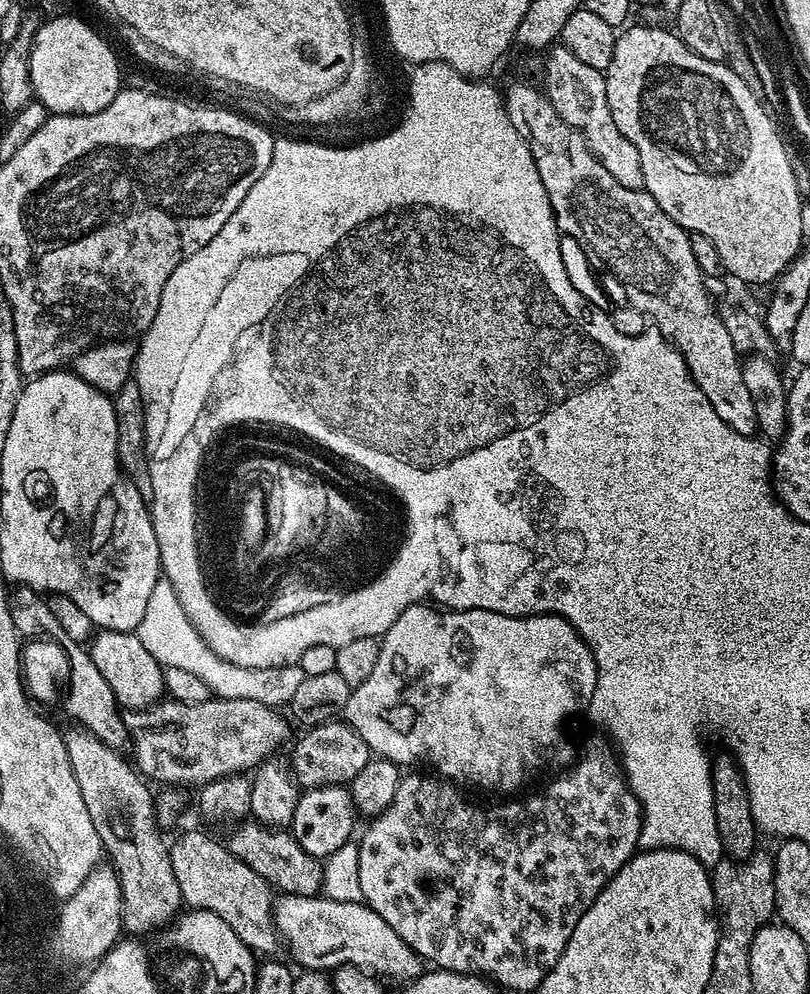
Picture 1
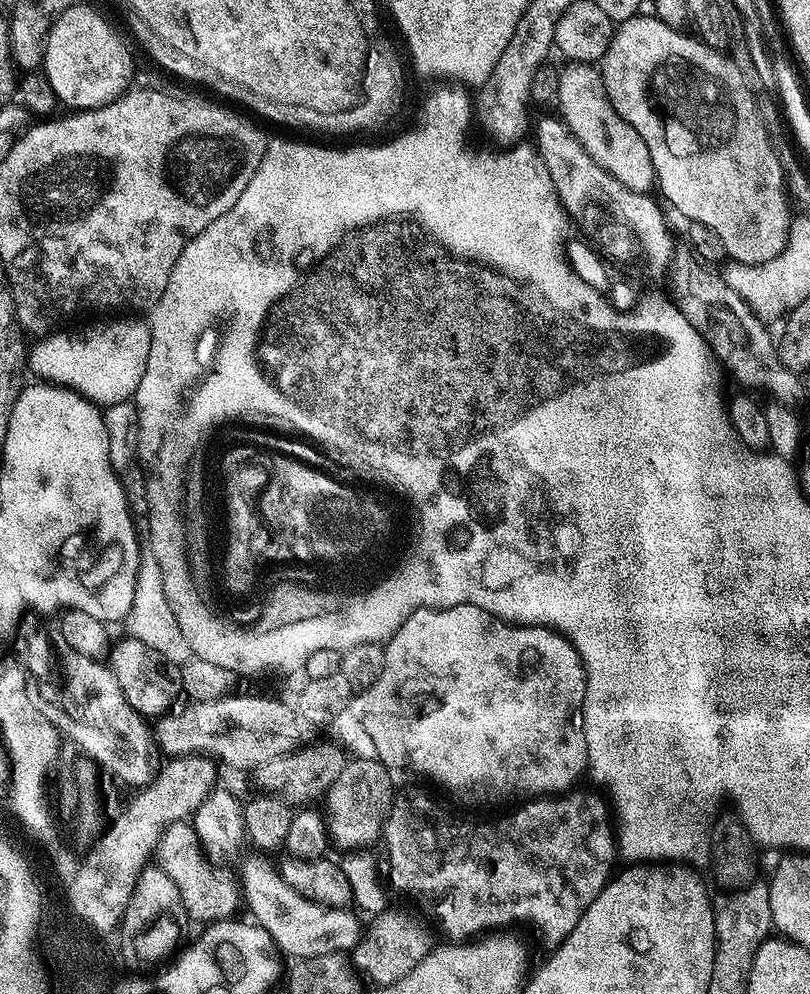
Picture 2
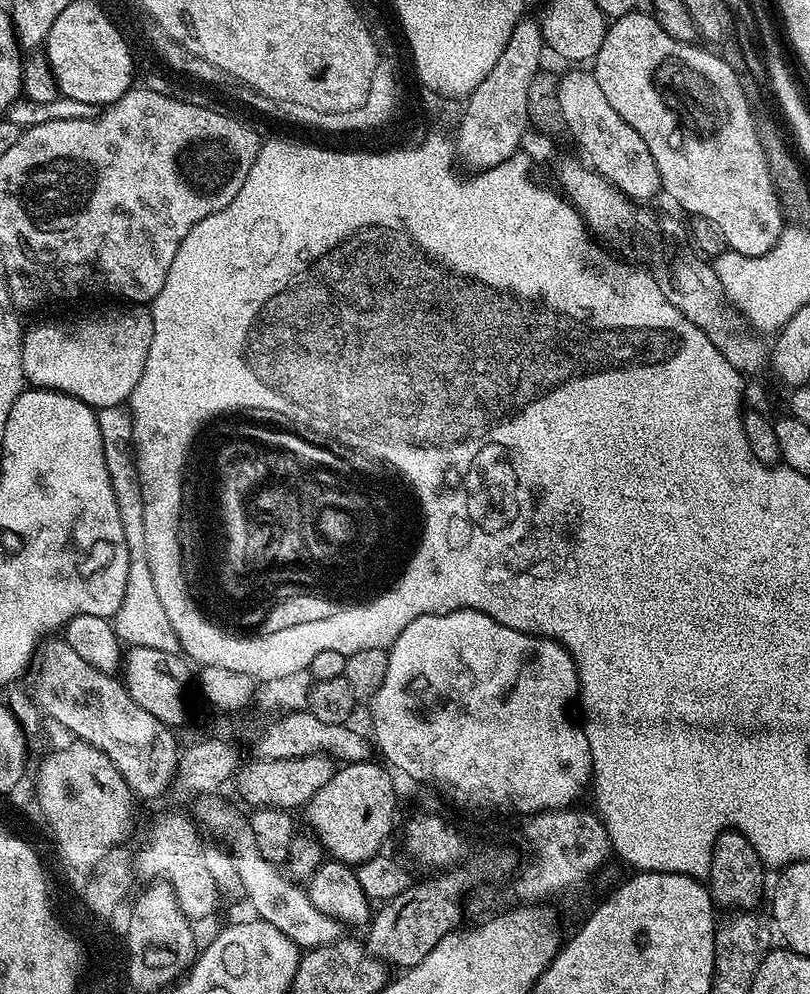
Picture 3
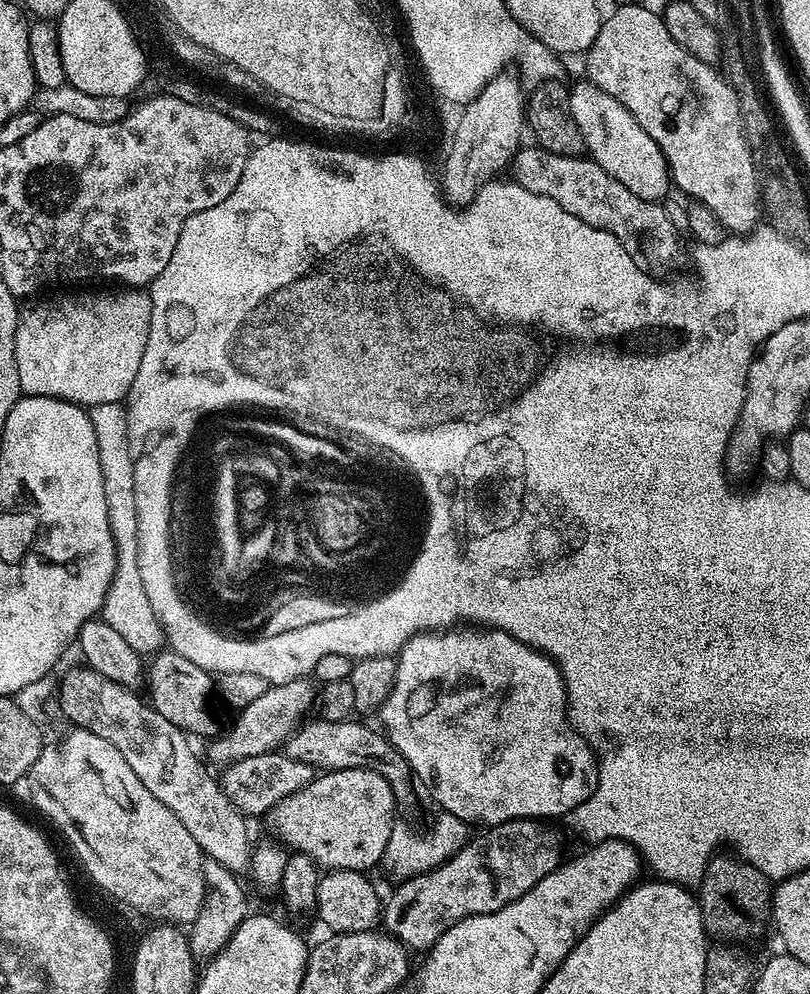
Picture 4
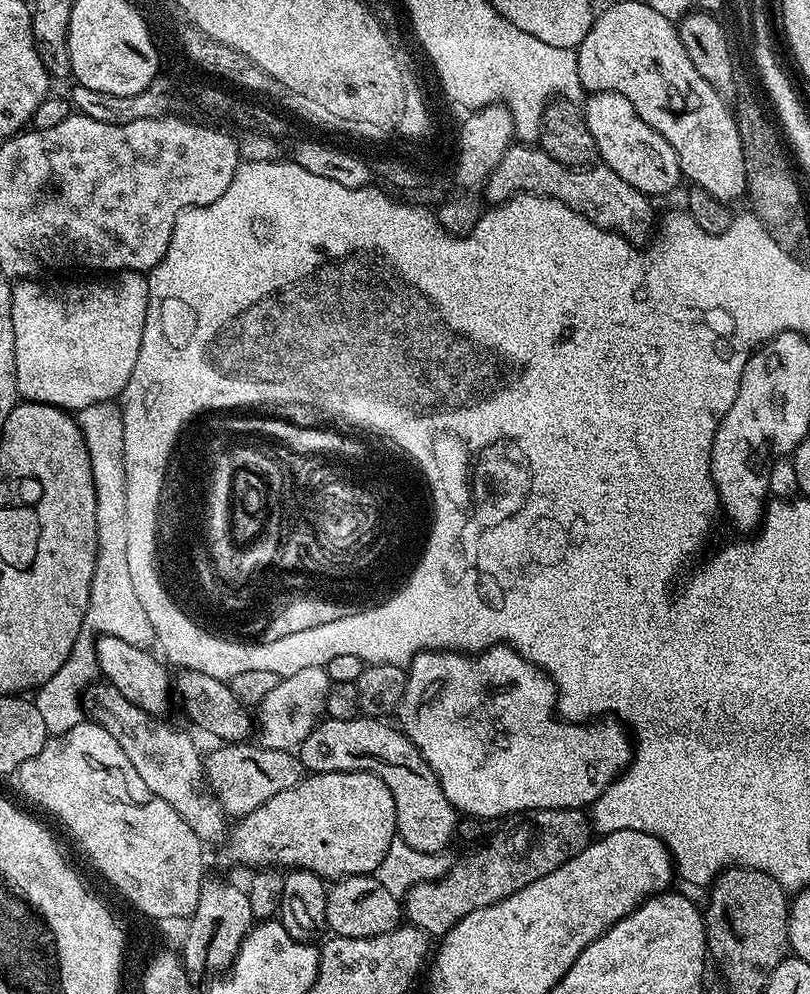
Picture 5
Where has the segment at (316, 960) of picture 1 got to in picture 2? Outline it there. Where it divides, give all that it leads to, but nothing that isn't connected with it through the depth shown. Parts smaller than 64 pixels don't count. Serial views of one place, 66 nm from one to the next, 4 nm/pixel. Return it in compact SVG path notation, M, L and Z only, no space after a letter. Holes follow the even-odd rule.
M248 860L244 873L238 876L242 883L242 898L246 908L252 911L251 919L270 934L273 945L285 957L305 960L326 954L351 953L362 937L360 920L347 907L333 908L316 903L308 896L298 894L281 878L275 867L271 868L264 860Z

